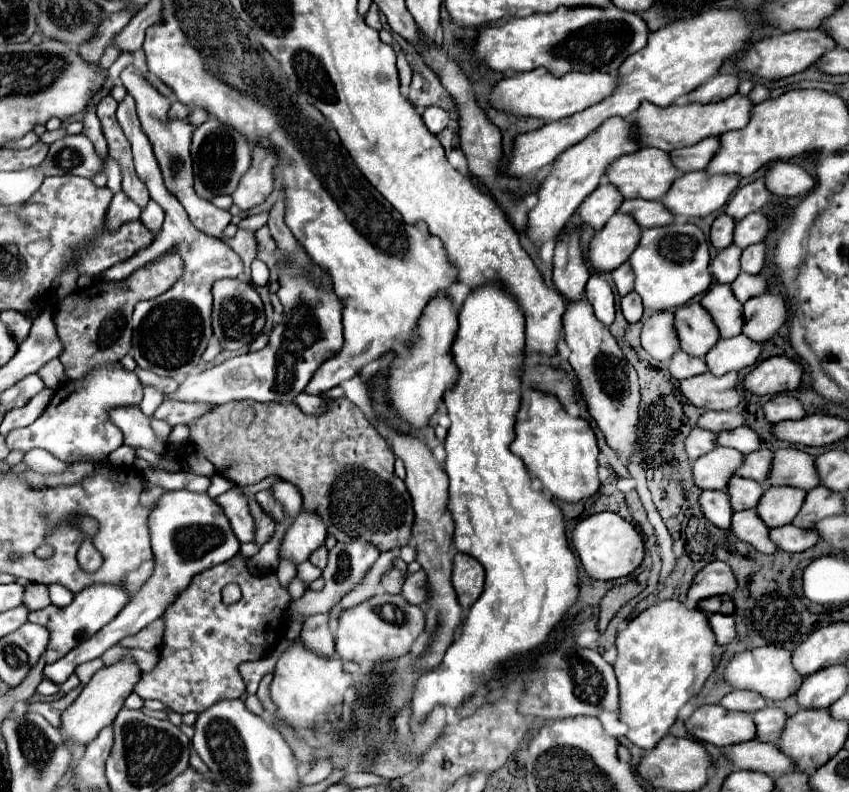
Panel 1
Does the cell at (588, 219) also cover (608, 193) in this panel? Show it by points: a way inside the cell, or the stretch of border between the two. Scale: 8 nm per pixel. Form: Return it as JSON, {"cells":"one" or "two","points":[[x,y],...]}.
{"cells":"one","points":[[588,216],[597,205]]}

